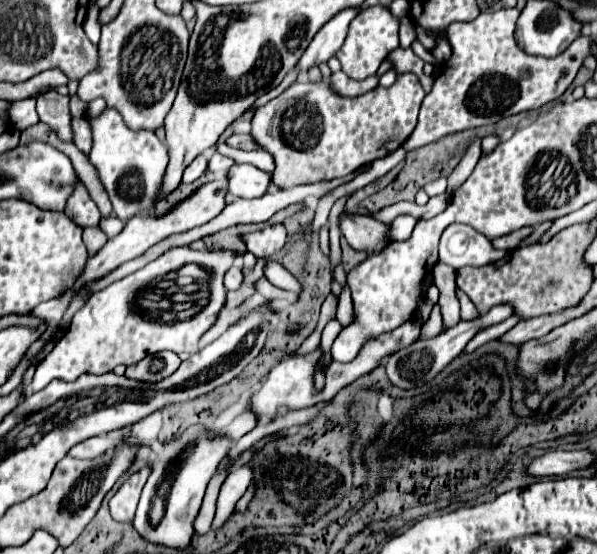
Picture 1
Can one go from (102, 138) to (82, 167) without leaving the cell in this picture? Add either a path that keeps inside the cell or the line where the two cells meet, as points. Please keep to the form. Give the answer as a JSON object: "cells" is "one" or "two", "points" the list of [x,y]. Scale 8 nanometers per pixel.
{"cells":"two","points":[[88,156],[92,167],[95,167],[99,175],[99,180],[105,192],[109,195],[113,213]]}

